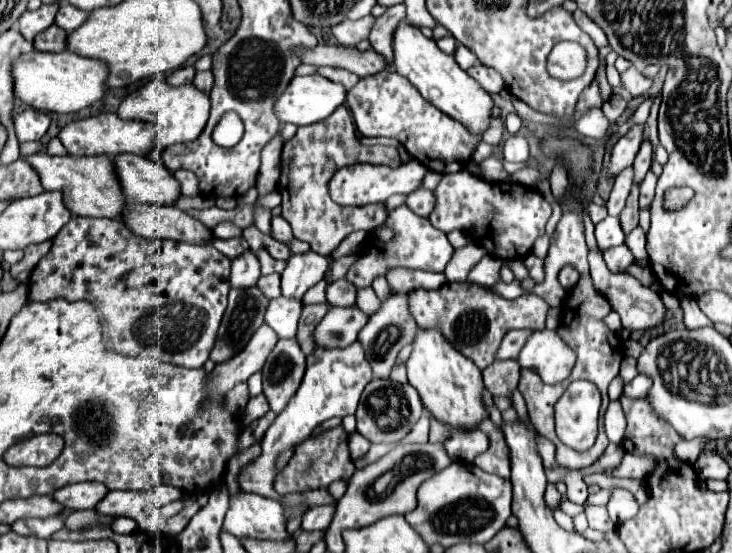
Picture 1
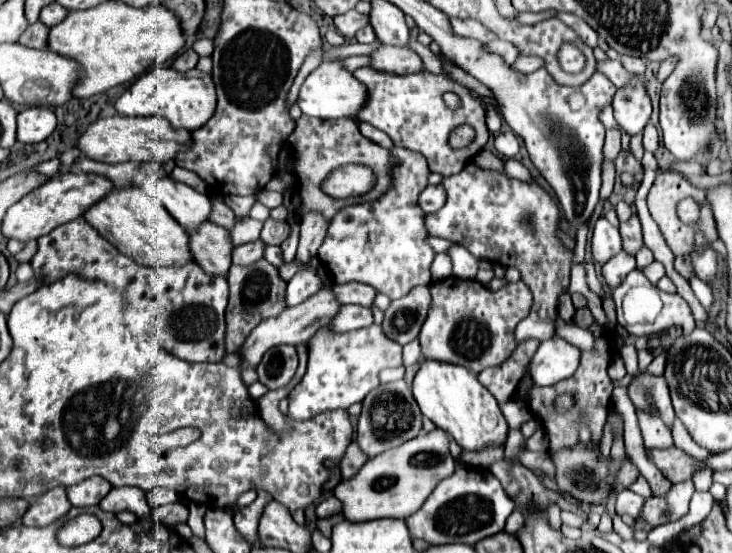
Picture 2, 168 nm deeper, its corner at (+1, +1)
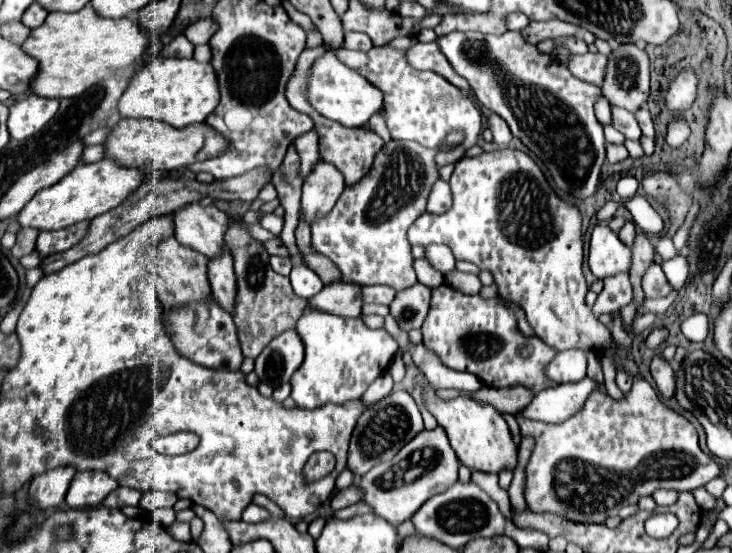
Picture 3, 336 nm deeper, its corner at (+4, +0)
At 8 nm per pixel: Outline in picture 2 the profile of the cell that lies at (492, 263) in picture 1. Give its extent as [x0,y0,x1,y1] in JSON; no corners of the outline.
[448,245,482,279]

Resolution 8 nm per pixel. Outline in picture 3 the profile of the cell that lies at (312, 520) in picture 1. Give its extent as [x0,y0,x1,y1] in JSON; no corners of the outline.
[331,484,363,510]

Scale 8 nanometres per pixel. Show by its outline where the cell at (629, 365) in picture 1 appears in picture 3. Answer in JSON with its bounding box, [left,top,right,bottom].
[651,354,675,398]

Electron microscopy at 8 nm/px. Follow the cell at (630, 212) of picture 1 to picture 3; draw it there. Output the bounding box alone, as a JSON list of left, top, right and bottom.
[629,234,655,300]

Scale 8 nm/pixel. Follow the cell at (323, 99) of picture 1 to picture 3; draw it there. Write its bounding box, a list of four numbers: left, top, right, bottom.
[309,52,383,128]

